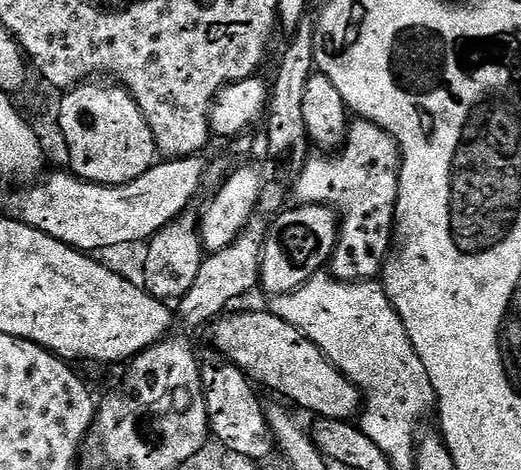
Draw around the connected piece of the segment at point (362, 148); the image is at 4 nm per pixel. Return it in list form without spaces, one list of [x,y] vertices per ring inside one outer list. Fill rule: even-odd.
[[[356,119],[348,126],[348,136],[333,155],[309,156],[299,166],[296,197],[300,205],[326,205],[338,214],[338,240],[330,262],[331,276],[338,281],[371,281],[381,276],[384,260],[392,248],[396,228],[396,200],[400,182],[400,145],[373,121]]]

